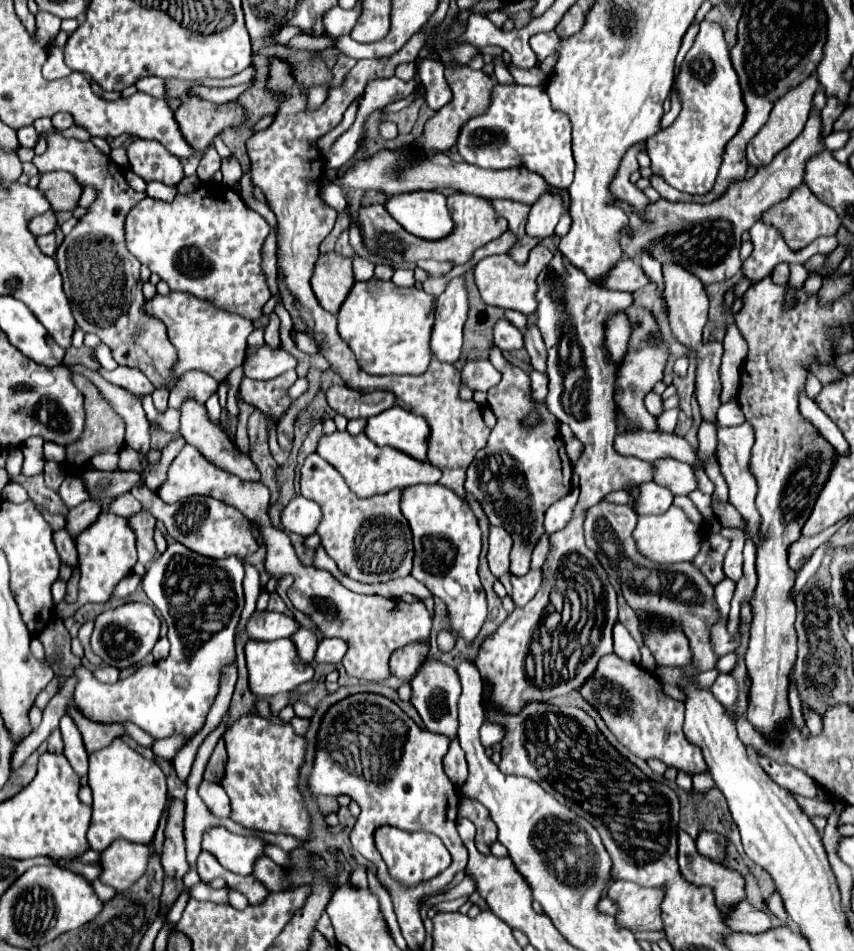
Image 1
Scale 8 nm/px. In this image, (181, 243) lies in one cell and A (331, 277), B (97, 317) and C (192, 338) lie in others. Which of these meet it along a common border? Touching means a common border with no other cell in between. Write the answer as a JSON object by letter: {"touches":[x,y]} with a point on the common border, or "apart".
{"A":"apart","B":{"touches":[124,232]},"C":{"touches":[213,303]}}

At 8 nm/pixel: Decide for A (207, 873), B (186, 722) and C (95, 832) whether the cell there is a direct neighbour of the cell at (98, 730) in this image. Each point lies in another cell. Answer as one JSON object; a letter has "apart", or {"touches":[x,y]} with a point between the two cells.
{"A":"apart","B":{"touches":[92,719]},"C":{"touches":[105,747]}}

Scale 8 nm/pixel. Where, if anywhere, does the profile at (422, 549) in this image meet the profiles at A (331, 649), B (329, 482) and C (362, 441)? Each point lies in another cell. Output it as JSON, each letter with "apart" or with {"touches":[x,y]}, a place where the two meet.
{"A":"apart","B":{"touches":[410,530]},"C":{"touches":[422,483]}}

